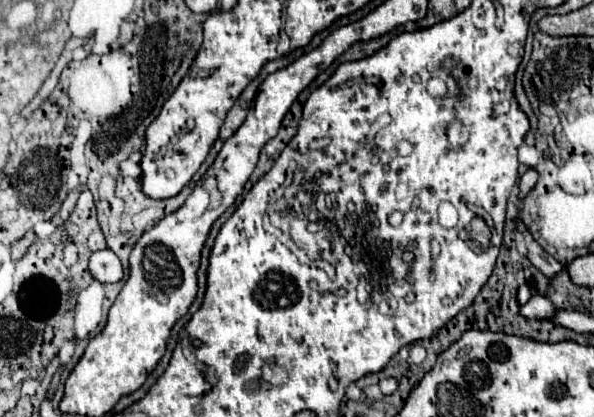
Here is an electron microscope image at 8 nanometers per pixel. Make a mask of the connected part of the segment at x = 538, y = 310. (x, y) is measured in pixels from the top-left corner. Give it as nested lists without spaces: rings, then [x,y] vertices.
[[[533,295],[529,303],[521,307],[521,315],[531,319],[547,319],[547,317],[553,317],[555,311],[557,311],[555,305],[547,297],[541,297],[541,295]]]

